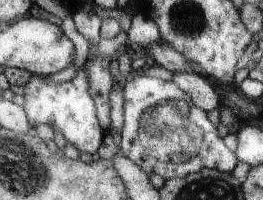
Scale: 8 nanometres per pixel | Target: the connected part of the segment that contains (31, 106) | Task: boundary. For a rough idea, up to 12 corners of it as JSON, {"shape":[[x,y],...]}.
{"shape":[[84,66],[72,80],[32,75],[23,108],[67,143],[95,154],[103,140]]}

